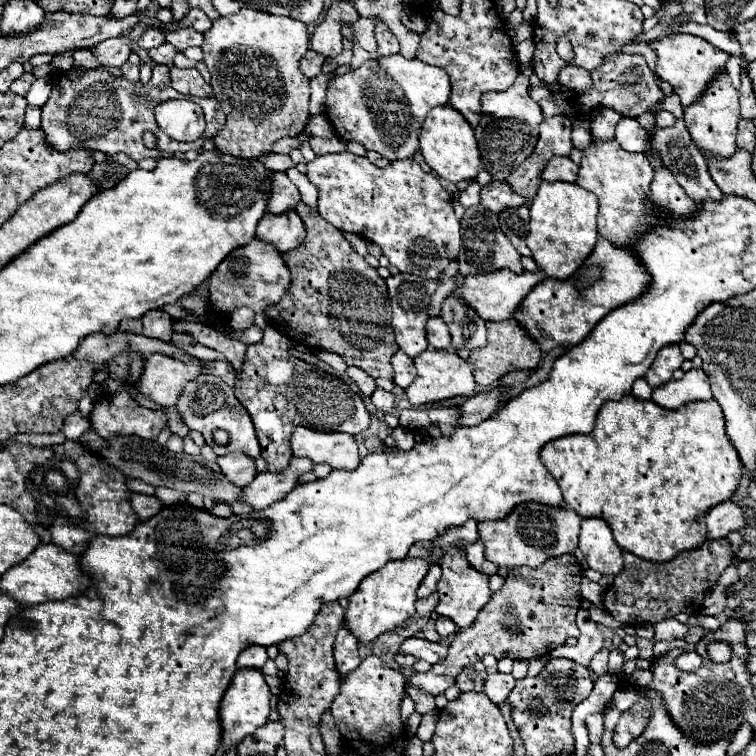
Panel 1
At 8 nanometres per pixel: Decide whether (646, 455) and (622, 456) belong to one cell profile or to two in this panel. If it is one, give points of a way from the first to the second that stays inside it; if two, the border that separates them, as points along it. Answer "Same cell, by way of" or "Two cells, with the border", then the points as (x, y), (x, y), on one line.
Same cell, by way of (634, 455)

